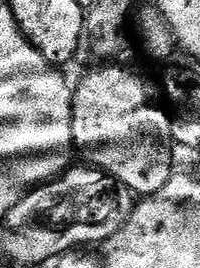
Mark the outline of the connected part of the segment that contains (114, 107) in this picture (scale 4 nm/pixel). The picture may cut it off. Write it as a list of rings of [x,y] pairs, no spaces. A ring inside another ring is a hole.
[[[97,66],[101,67],[87,72],[73,92],[74,148],[81,150],[88,166],[106,171],[127,185],[134,196],[155,193],[175,173],[170,112],[153,100],[153,87],[139,72],[129,67]]]

